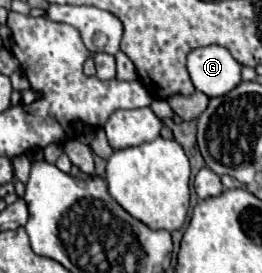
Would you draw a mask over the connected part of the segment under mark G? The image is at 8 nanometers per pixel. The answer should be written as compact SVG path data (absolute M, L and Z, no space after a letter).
M220 45L198 47L188 55L188 73L196 91L220 97L232 91L240 79L242 65Z

